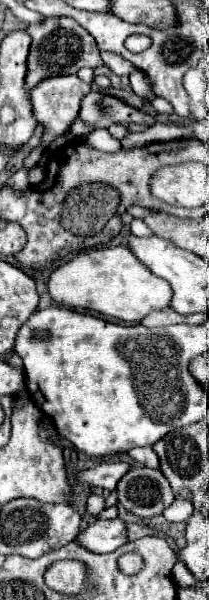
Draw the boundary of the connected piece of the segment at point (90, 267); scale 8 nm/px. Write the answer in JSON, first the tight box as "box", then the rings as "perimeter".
{"box":[48,245,172,323],"perimeter":[[[124,245],[88,249],[62,263],[52,271],[48,279],[48,293],[58,305],[70,309],[92,309],[100,315],[126,323],[138,323],[152,309],[168,307],[172,297],[168,281],[156,277],[150,269],[146,269],[146,265],[142,265]]]}

